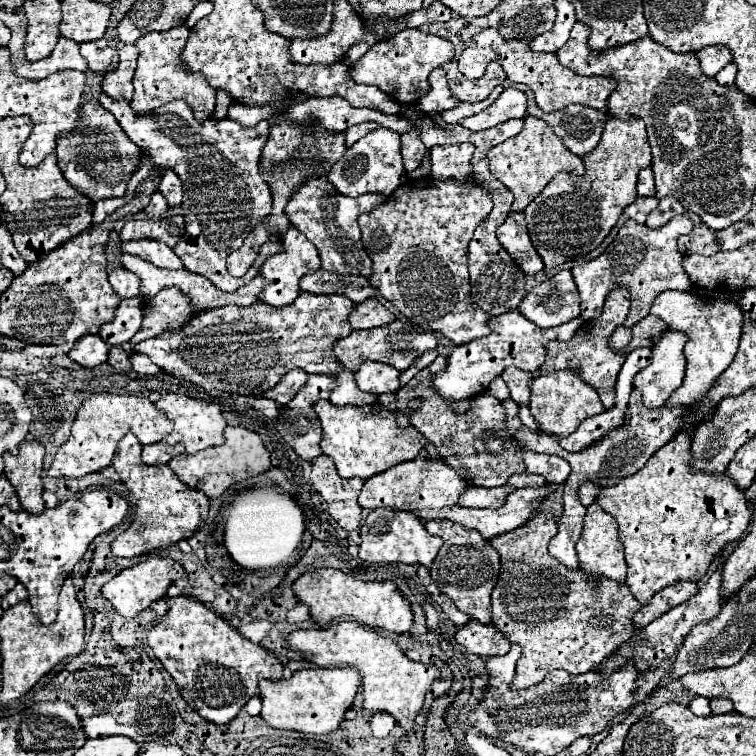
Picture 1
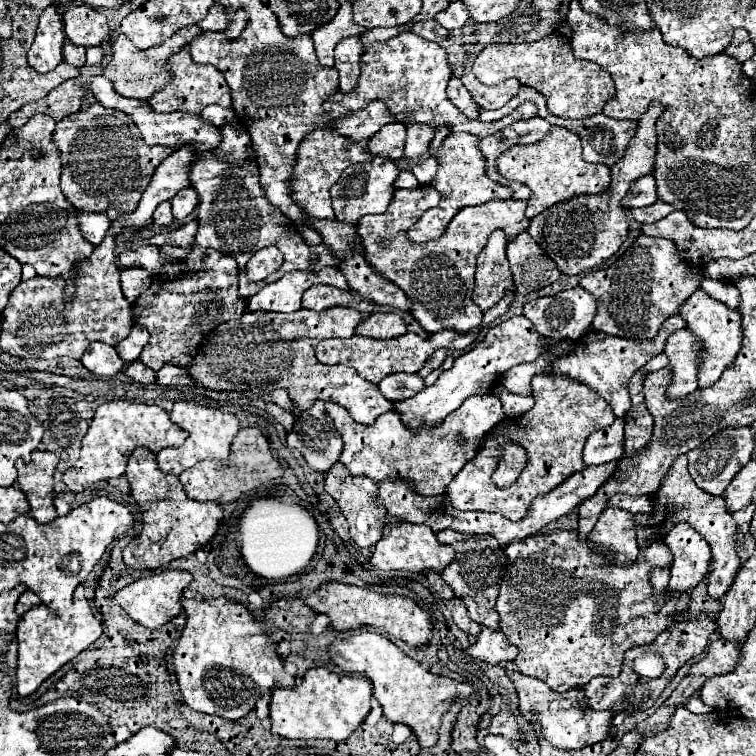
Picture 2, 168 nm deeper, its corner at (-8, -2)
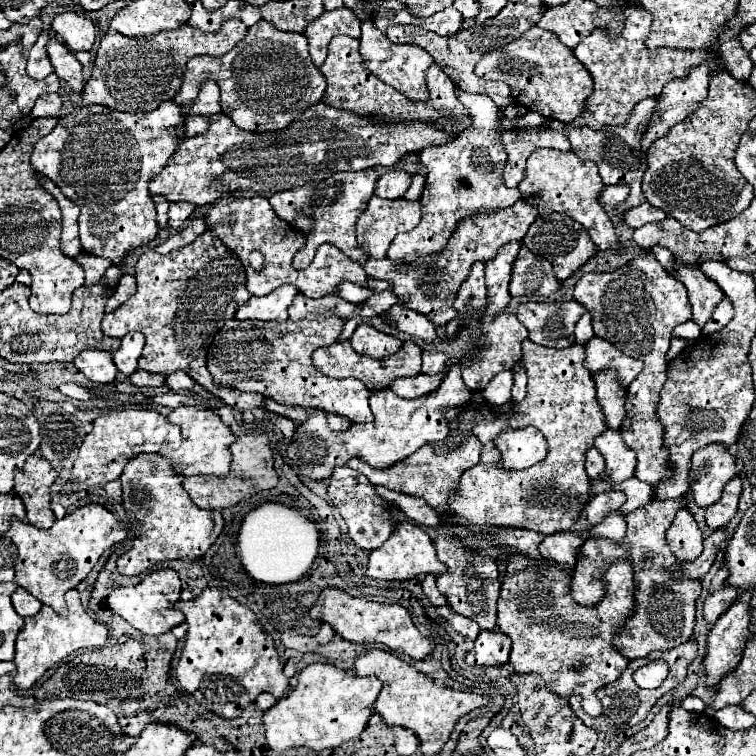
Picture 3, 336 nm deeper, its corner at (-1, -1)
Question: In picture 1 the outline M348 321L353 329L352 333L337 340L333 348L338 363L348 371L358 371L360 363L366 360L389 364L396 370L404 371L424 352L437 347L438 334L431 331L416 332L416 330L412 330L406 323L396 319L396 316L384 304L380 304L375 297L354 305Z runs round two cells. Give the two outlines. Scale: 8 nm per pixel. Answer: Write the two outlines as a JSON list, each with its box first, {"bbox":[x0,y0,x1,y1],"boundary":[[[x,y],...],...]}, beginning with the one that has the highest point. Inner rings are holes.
[{"bbox":[348,297,396,330],"boundary":[[[375,297],[354,305],[348,317],[350,327],[354,330],[378,328],[394,320],[396,316],[384,304],[380,304]]]},{"bbox":[333,319,438,372],"boundary":[[[396,319],[388,325],[378,328],[352,330],[349,336],[340,338],[334,344],[333,352],[340,365],[348,371],[356,372],[360,363],[366,360],[394,366],[396,370],[404,371],[409,368],[424,352],[437,347],[438,334],[431,331],[416,332],[406,323]]]}]

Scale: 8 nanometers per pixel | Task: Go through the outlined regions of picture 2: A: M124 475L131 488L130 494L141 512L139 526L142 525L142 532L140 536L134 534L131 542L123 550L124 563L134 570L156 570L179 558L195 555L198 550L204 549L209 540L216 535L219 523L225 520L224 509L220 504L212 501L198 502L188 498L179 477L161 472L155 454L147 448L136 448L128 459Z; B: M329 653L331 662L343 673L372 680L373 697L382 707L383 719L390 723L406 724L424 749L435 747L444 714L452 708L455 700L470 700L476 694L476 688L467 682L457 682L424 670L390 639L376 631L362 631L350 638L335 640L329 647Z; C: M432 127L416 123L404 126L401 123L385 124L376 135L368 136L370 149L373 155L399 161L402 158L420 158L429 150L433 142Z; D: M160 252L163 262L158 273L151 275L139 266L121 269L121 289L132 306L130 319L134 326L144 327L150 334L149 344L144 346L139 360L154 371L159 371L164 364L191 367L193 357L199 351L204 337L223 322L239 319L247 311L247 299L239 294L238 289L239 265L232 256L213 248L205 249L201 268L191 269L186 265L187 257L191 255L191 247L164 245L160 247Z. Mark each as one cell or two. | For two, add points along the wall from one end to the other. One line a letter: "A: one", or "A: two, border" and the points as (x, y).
A: one
B: one
C: two, border (407, 127), (403, 147), (403, 155), (405, 157)
D: two, border (152, 275), (147, 289), (131, 303)

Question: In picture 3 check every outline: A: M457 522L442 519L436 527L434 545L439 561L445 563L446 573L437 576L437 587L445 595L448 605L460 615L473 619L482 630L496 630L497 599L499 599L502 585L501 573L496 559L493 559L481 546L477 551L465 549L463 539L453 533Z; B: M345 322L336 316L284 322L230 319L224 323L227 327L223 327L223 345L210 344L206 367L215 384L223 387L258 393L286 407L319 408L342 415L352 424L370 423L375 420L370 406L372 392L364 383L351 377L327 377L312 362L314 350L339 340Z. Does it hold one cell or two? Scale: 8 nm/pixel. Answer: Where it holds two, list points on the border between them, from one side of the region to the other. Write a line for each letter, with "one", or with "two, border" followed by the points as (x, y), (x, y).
A: one
B: one

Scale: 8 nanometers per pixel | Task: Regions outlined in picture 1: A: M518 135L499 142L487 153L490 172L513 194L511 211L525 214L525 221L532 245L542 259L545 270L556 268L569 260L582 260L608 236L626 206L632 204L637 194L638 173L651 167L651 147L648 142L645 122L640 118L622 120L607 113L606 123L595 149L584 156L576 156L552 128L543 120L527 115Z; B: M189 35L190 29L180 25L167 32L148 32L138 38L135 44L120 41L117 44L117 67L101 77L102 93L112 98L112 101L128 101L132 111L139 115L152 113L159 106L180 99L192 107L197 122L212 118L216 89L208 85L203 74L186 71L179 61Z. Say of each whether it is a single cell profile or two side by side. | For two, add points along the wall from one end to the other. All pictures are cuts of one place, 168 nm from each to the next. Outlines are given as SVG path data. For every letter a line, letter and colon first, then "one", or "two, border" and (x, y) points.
A: two, border (581, 157), (580, 159), (584, 167), (582, 173), (559, 171), (523, 210)
B: two, border (135, 44), (138, 55), (132, 77), (132, 97), (129, 102)

